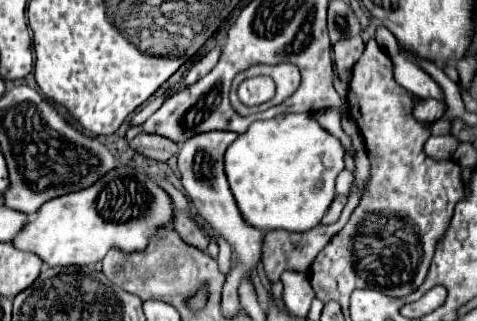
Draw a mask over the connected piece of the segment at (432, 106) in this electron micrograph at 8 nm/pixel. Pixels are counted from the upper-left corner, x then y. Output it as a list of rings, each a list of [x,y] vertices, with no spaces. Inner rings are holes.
[[[422,99],[418,107],[414,107],[416,119],[426,119],[426,121],[438,121],[445,113],[445,103],[436,99]]]

